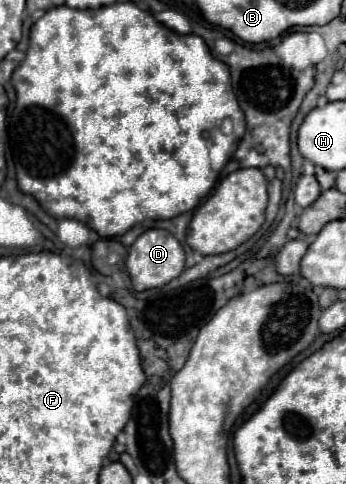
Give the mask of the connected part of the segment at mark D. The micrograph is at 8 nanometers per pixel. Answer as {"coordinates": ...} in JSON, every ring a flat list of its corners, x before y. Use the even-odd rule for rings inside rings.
{"coordinates":[[158,228,146,230,130,246,128,256,126,256,126,270,130,274,130,280,132,280,132,286,134,286,136,292,164,286,164,284,168,284,170,280,174,280,176,276,182,274,182,270,184,270,184,250,182,250,180,242,170,232,158,230]]}

